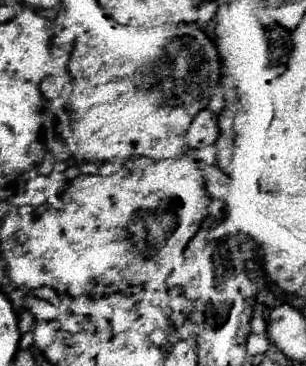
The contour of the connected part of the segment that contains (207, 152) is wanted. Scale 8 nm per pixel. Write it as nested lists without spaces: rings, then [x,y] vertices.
[[[212,141],[212,143],[210,143],[210,145],[204,145],[204,147],[198,147],[198,149],[190,149],[193,152],[195,152],[195,154],[202,154],[202,157],[200,158],[200,160],[202,160],[203,162],[209,164],[209,165],[214,165],[215,164],[215,155],[216,153],[214,153],[214,143]]]

